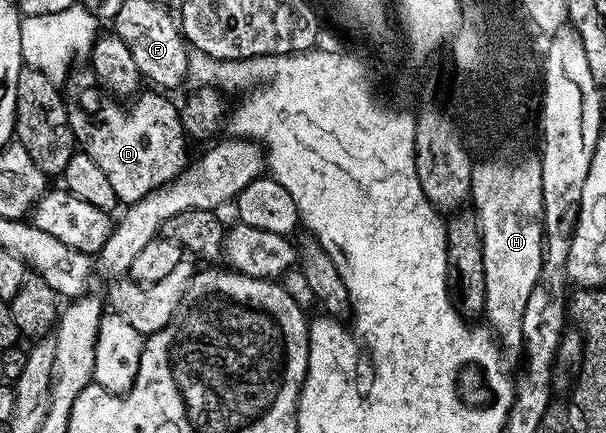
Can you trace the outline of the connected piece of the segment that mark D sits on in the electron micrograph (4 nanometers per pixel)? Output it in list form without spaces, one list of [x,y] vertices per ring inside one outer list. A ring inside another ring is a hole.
[[[71,84],[64,89],[63,95],[73,139],[85,143],[82,144],[83,151],[99,162],[122,205],[133,204],[186,170],[191,160],[190,141],[178,105],[173,105],[165,97],[168,95],[157,90],[145,90],[130,103],[134,104],[129,109],[125,109],[121,105],[124,103],[118,102],[100,87]]]

